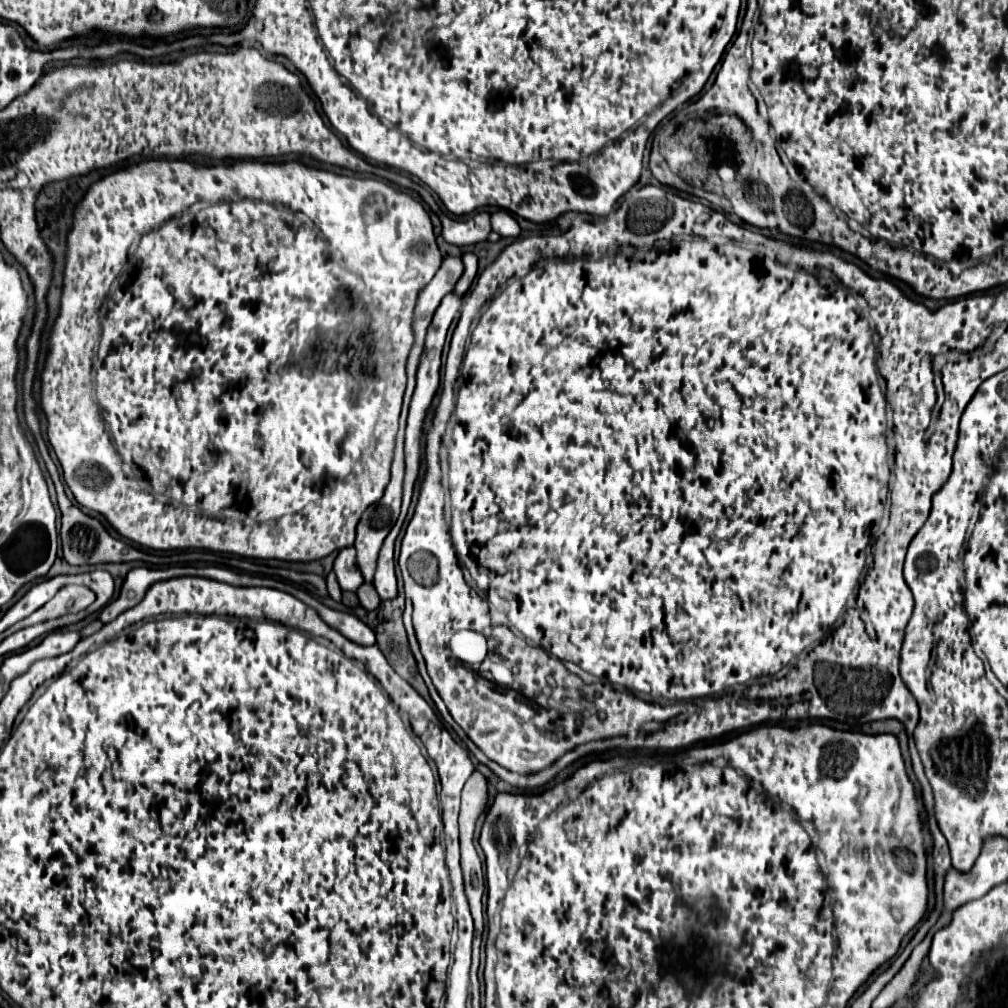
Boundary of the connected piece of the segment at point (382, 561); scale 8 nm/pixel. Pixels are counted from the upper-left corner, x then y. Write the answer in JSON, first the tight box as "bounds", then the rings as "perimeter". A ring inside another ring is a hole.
{"bounds":[374,538,396,600],"perimeter":[[[386,538],[380,550],[378,568],[374,574],[374,586],[382,600],[396,598],[396,574],[394,574],[394,544],[396,538]]]}

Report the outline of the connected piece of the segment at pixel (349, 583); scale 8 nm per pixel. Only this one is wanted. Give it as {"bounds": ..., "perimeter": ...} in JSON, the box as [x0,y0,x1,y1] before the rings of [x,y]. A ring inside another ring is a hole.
{"bounds":[334,548,364,592],"perimeter":[[[354,548],[340,550],[340,554],[338,554],[336,562],[334,562],[334,572],[338,576],[338,582],[340,582],[342,590],[356,592],[358,586],[364,582],[362,572],[360,572],[360,568],[356,564],[356,550]]]}

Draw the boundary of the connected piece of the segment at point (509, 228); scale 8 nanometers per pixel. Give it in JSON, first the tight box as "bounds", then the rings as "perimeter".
{"bounds":[492,210,520,238],"perimeter":[[[504,210],[492,214],[492,228],[494,228],[494,232],[498,232],[504,238],[518,238],[520,236],[520,226],[518,226],[516,218]]]}

